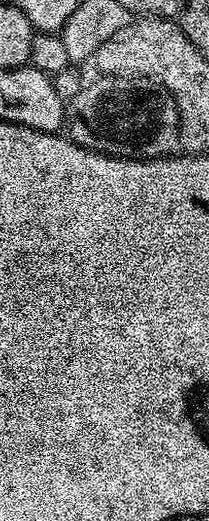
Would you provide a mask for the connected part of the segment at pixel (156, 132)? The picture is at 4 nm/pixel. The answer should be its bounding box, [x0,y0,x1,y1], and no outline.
[66,76,180,158]

